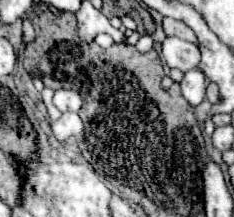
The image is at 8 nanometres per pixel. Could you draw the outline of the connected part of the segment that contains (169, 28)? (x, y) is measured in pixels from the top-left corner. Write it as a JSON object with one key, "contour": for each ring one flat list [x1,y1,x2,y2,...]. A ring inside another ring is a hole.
{"contour":[[164,18,164,32,168,36,176,36,176,38,182,38,182,40,188,40,188,42,194,42,198,44,194,32,184,24,184,22,178,22,178,20,172,20,172,18]]}

